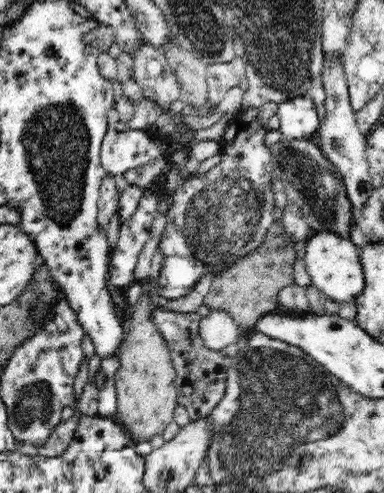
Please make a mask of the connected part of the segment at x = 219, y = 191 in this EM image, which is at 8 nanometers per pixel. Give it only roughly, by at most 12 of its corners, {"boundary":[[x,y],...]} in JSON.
{"boundary":[[276,103],[244,108],[224,159],[173,195],[150,286],[190,294],[274,221]]}

